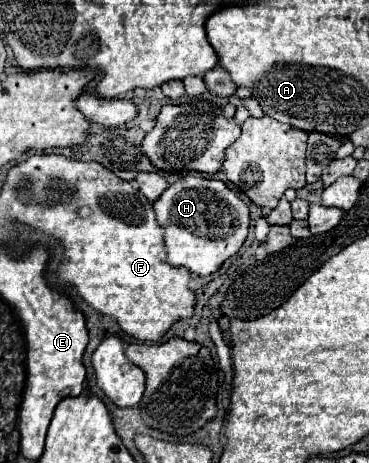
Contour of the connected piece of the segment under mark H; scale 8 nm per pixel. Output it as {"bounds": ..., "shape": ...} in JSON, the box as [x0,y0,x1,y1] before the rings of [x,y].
{"bounds":[153,174,251,276],"shape":[[[189,174],[183,180],[171,184],[163,196],[153,202],[159,224],[165,230],[167,262],[175,268],[185,266],[197,276],[209,276],[221,268],[221,264],[235,256],[243,246],[251,218],[249,206],[241,200],[225,182],[215,178],[203,178]]]}

